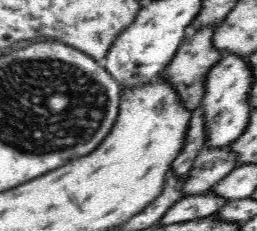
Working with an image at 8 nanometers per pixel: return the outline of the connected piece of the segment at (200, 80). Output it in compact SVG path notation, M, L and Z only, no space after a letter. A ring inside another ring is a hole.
M211 23L200 26L195 32L188 33L180 44L179 50L161 74L171 81L173 89L177 89L179 97L183 99L183 105L191 112L201 105L203 96L207 94L207 74L226 55L225 51L215 48L215 43L213 43L213 34L218 26L219 23Z

